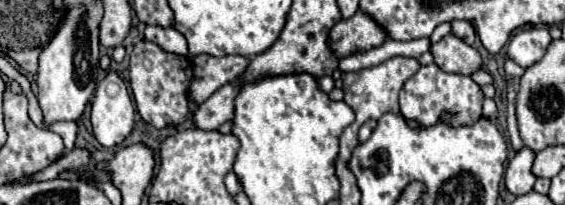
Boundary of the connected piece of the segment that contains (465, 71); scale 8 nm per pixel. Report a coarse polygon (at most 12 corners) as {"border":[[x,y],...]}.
{"border":[[453,34],[433,44],[435,64],[449,74],[481,70],[481,54]]}

